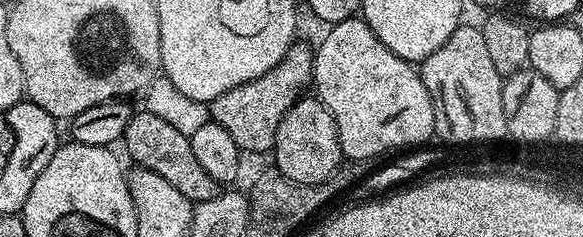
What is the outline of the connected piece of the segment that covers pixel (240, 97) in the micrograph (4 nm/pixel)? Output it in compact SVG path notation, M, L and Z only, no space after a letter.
M295 41L290 52L280 61L280 65L268 69L264 77L256 77L244 85L236 85L236 89L220 93L220 97L208 104L211 120L228 129L239 151L273 152L276 129L280 129L284 113L288 113L288 109L292 109L292 105L298 102L305 92L302 90L309 88L314 82L314 52L313 46Z

